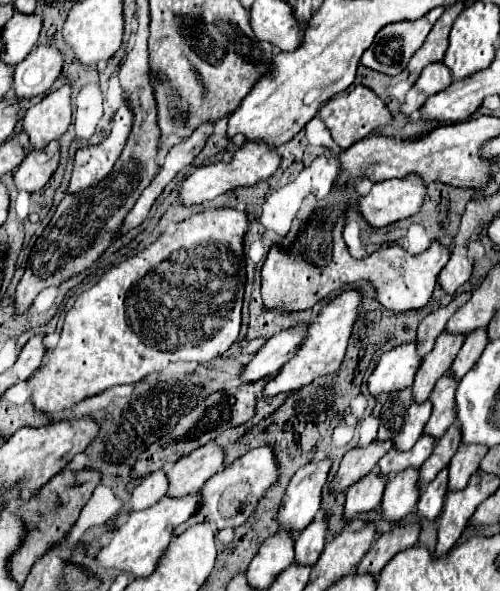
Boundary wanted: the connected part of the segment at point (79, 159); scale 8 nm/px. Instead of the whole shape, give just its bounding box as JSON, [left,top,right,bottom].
[68,102,132,194]

